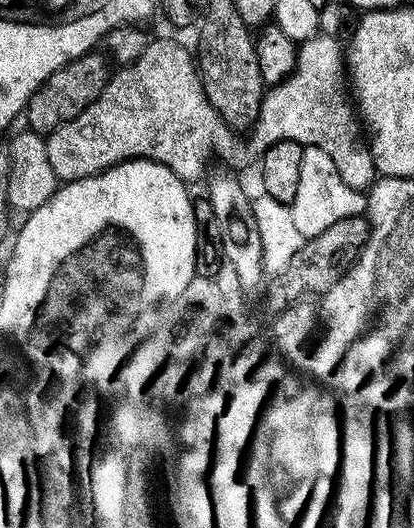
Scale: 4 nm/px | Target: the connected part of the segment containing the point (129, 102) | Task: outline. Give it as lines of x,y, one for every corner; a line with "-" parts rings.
317,33
314,38
299,44
294,69
282,82
265,90
256,124
251,127
247,136
247,147
240,143
241,136
227,127
220,114
210,105
189,48
187,51
176,43
154,41
154,49
146,47
138,59
128,66
121,66
116,71
117,75
113,74
105,82
100,94
80,115
47,136
50,169
56,174
57,180
71,181
99,175
102,171
111,171
113,167
117,167
119,163
127,163
129,159
149,159
166,165
179,179
191,181
203,173
208,155
216,154
224,163
240,163
247,157
248,151
253,157
259,157
270,145
289,139
303,143
305,147
322,149
322,153
326,153
326,157
334,161
342,181
346,181
350,189
367,192
376,182
378,172
372,160
371,146
362,134
353,100
346,90
346,55
339,45
341,46
333,36
323,33

